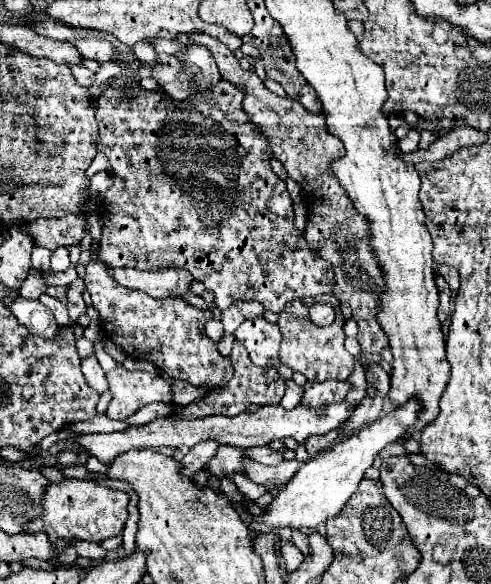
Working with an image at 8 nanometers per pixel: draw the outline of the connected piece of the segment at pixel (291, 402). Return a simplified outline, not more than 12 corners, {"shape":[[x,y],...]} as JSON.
{"shape":[[288,379],[286,395],[280,405],[294,409],[302,399],[302,387]]}

